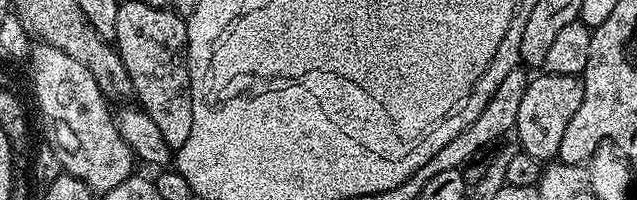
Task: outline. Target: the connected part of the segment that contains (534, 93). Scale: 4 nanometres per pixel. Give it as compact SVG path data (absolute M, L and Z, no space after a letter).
M546 72L540 75L537 78L532 77L527 83L514 131L524 153L547 162L558 155L565 130L581 106L584 99L584 82L578 75L557 76Z

